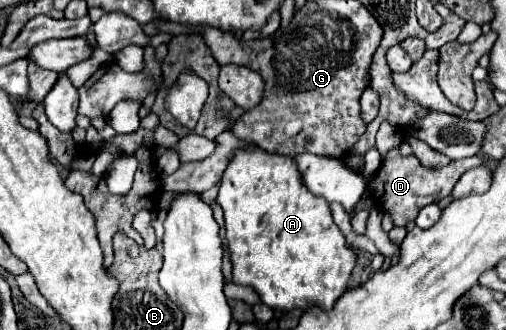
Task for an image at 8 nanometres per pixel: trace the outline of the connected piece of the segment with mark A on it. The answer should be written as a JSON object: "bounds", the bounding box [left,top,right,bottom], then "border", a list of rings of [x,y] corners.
{"bounds":[217,147,359,311],"border":[[[259,147],[253,151],[239,149],[225,169],[217,203],[225,213],[227,243],[233,261],[233,281],[237,285],[255,289],[261,303],[273,311],[307,311],[313,305],[321,311],[333,309],[335,301],[347,291],[349,277],[359,257],[347,245],[341,229],[335,225],[329,203],[305,187],[297,165],[293,165],[289,157],[271,155]]]}

